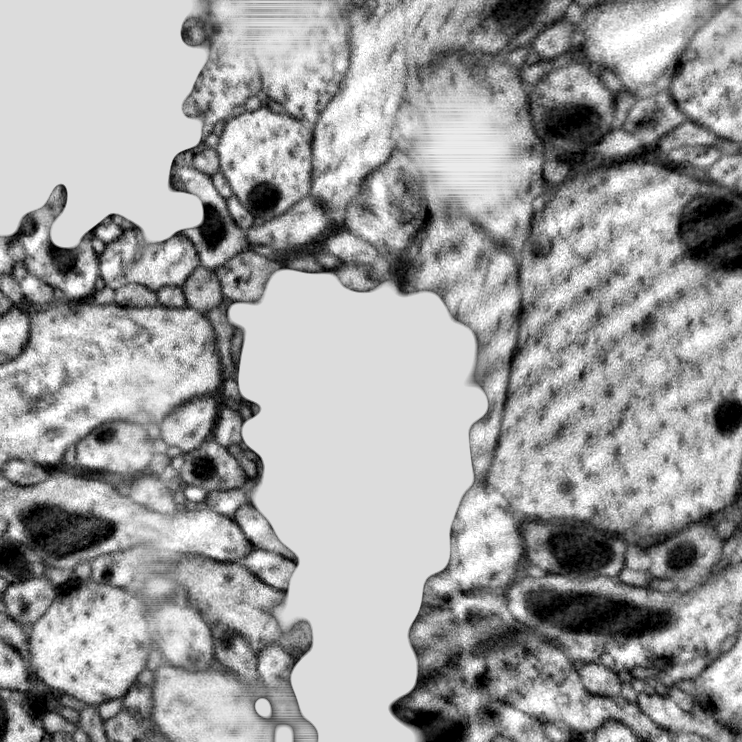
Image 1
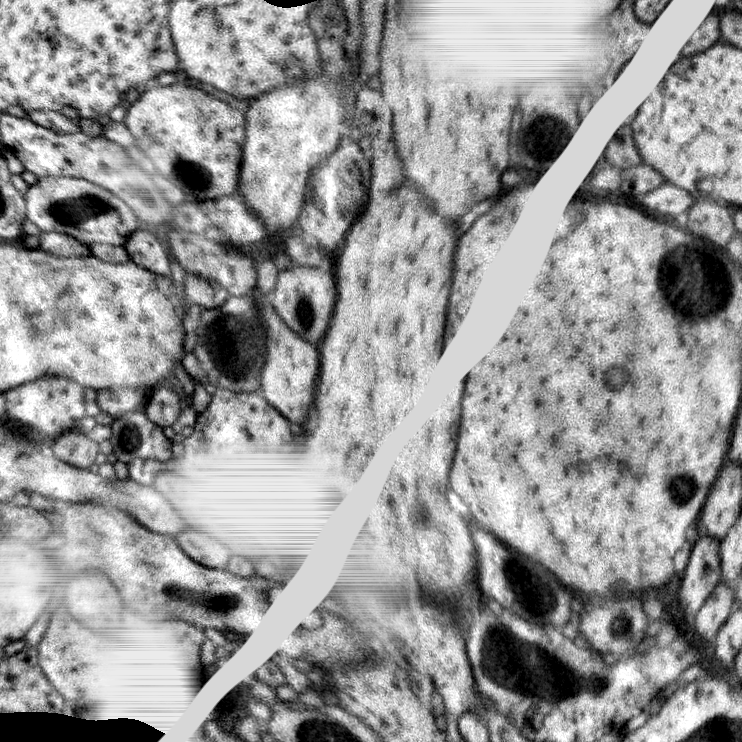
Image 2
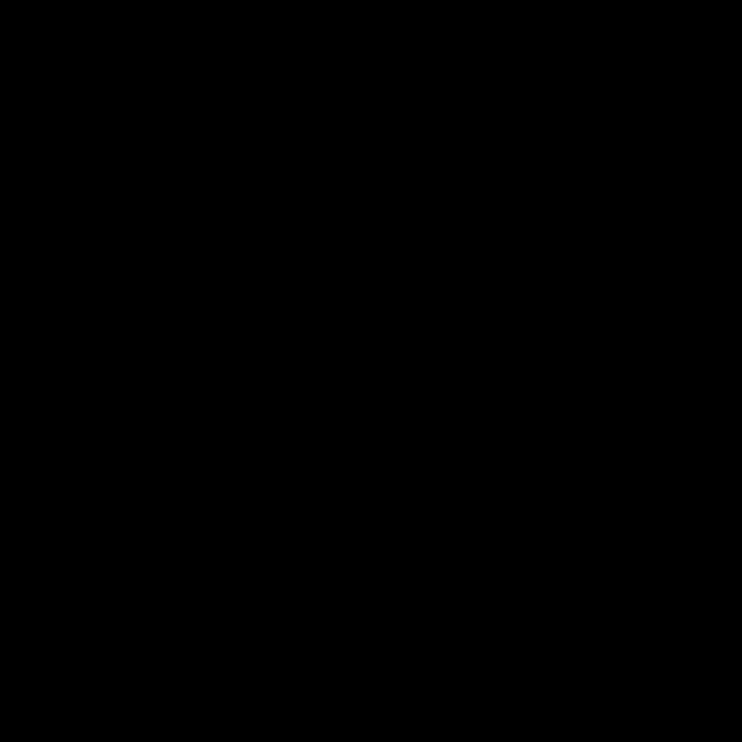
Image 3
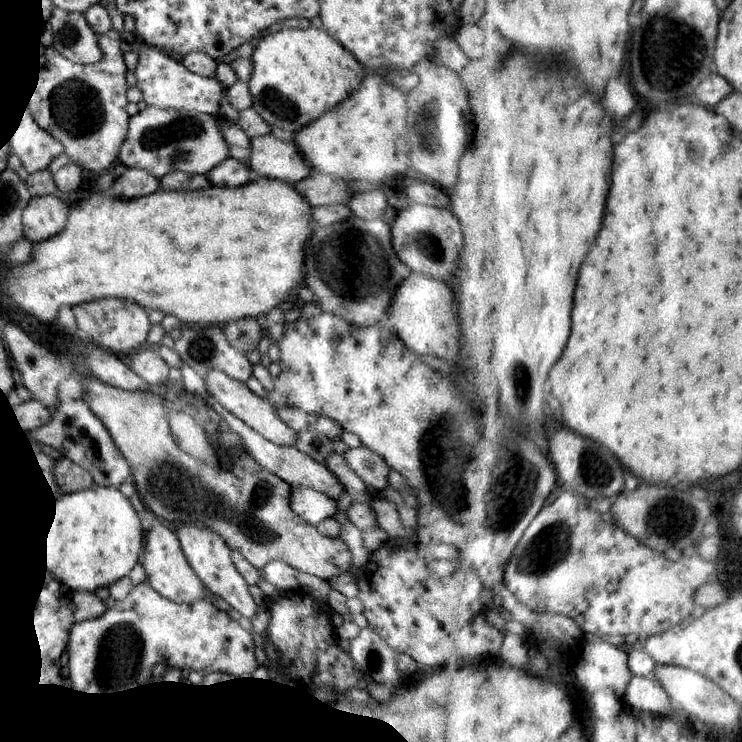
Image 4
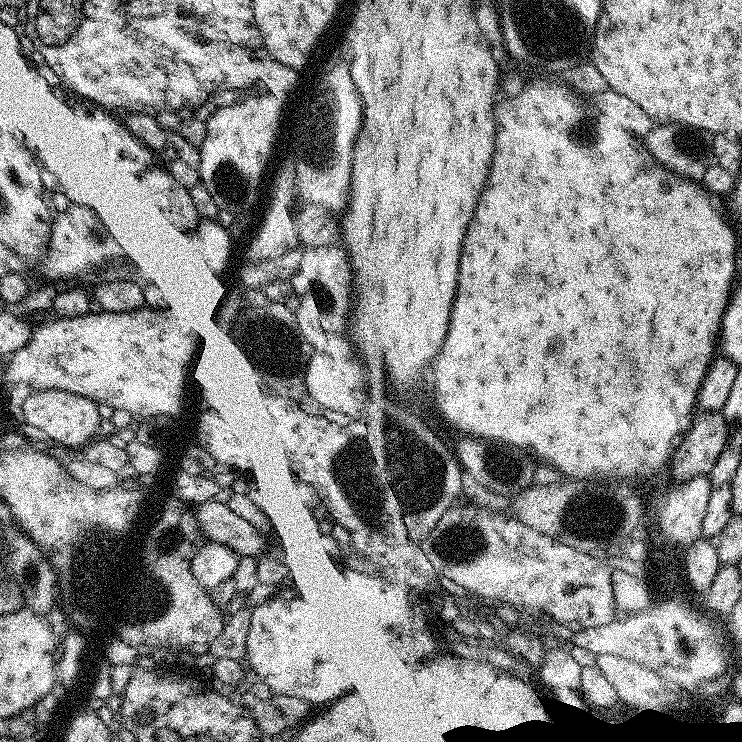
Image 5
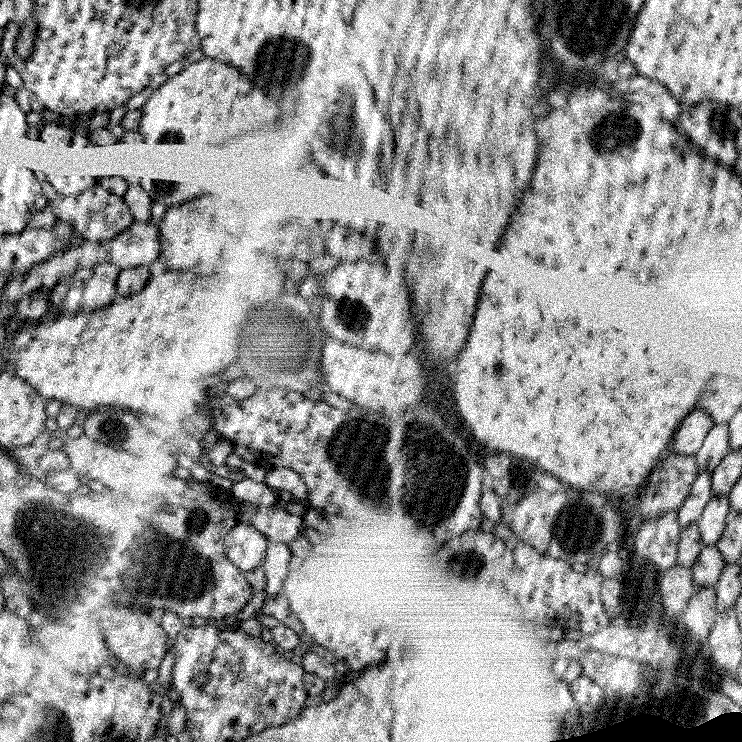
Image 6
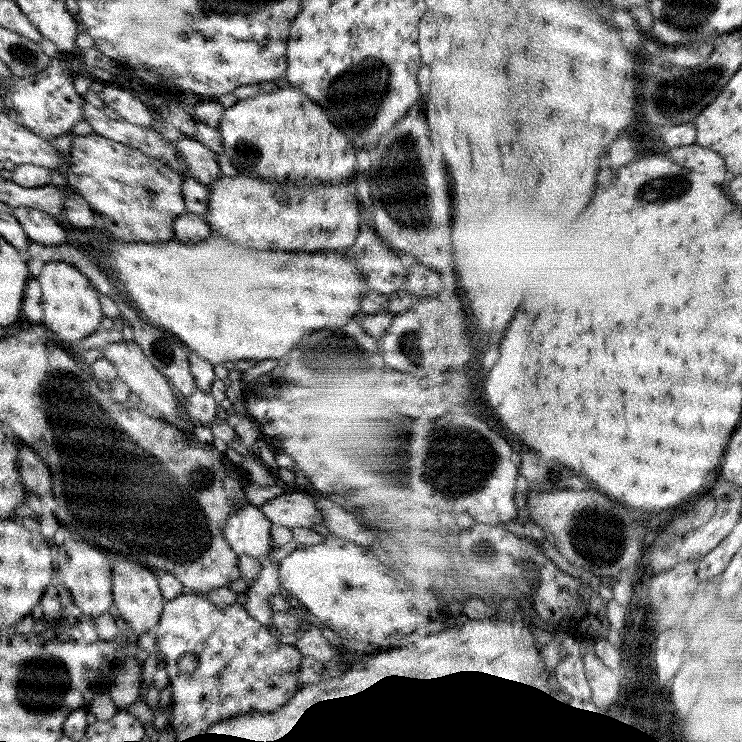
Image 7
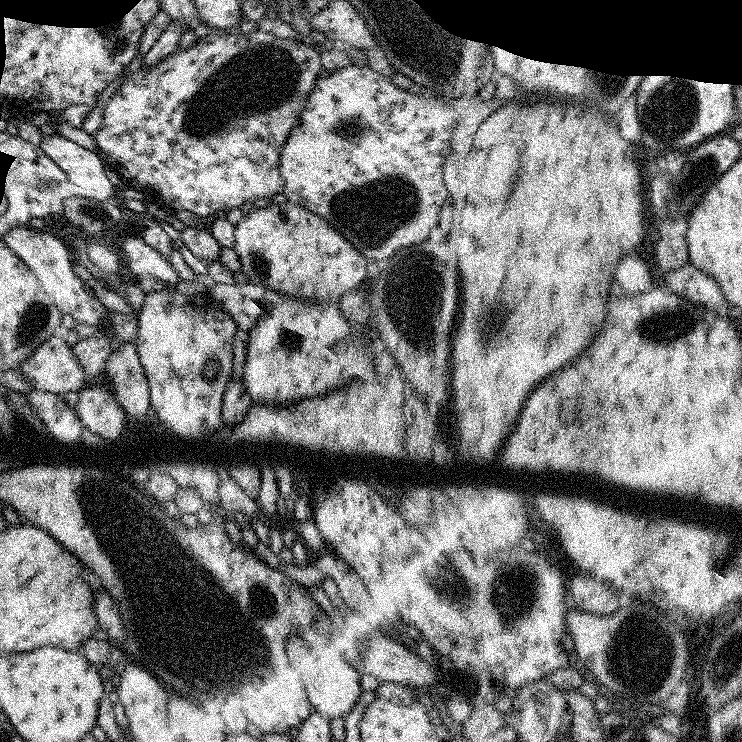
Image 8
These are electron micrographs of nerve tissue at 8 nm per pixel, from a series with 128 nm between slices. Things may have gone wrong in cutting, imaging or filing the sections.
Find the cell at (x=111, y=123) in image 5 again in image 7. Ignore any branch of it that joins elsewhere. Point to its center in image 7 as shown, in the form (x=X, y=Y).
(x=124, y=103)

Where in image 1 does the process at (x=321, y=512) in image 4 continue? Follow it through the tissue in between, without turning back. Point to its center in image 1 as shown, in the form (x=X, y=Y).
(x=275, y=570)

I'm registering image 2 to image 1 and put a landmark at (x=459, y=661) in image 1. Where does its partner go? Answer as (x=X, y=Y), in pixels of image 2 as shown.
(x=416, y=702)

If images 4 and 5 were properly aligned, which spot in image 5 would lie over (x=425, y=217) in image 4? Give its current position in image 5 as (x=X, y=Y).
(x=306, y=250)

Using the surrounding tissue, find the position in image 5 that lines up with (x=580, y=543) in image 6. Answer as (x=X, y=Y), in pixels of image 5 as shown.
(x=591, y=531)

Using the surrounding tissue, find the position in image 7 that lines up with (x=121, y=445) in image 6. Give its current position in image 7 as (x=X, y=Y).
(x=164, y=370)

